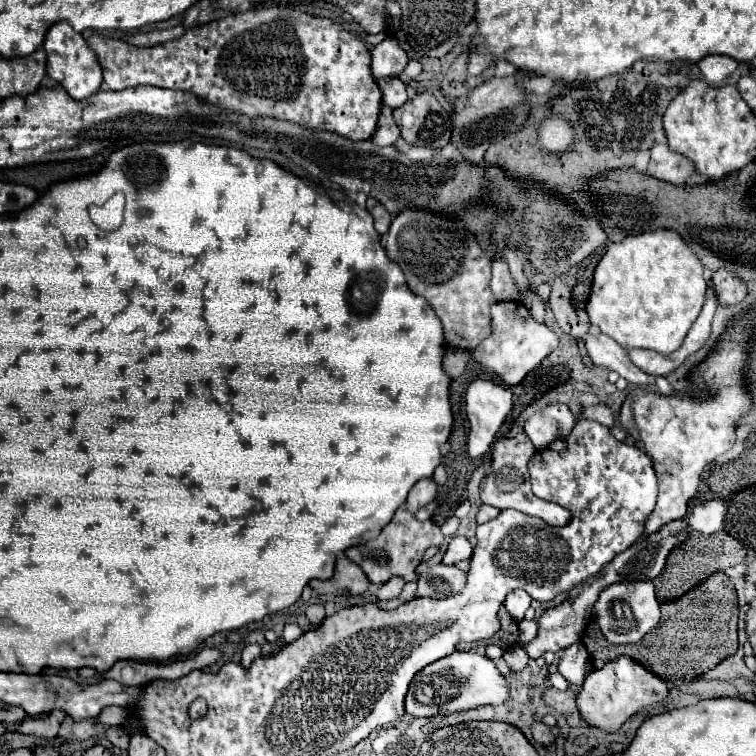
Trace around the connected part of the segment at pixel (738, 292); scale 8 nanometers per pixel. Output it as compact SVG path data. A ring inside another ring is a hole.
M718 269L712 275L712 281L716 285L718 301L722 305L734 305L734 303L742 301L744 295L746 295L746 285L742 283L742 279L732 275L732 273L728 273L726 269Z

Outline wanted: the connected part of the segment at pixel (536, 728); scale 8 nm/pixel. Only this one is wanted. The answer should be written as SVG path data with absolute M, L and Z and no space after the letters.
M534 723L534 725L532 725L532 737L534 737L534 741L536 741L536 743L548 745L548 743L552 743L552 741L554 741L556 733L554 733L554 729L546 727L544 723Z

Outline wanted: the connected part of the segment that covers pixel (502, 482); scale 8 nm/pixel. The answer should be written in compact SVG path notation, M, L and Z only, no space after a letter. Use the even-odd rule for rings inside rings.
M520 433L512 439L500 439L494 443L492 449L492 471L486 475L486 481L480 483L480 499L486 505L492 505L496 509L516 509L522 511L526 515L534 515L544 519L548 525L554 527L562 527L570 521L570 513L550 501L542 501L538 497L534 497L532 489L530 489L530 475L528 475L528 463L530 457L536 453L532 441L526 437L526 433Z

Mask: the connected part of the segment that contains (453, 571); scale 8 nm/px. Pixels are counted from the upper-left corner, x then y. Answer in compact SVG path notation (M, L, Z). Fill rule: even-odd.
M440 563L420 575L416 597L444 599L462 591L464 585L466 585L466 571Z

